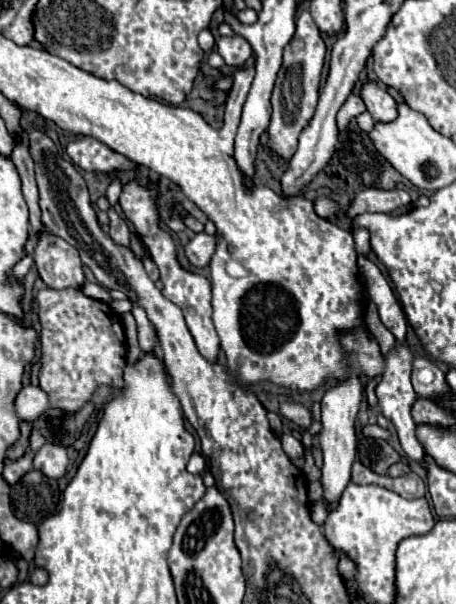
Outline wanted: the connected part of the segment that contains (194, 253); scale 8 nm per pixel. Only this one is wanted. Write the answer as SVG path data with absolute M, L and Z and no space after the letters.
M197 233L195 239L191 239L185 245L185 255L195 267L205 267L217 247L217 235L207 235L207 233Z

